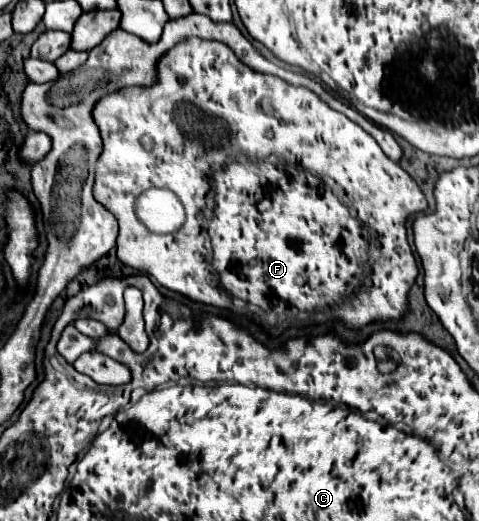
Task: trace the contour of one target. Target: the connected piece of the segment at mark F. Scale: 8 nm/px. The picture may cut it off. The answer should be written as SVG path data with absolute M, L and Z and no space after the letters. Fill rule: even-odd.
M191 39L185 43L179 43L175 49L171 49L161 61L159 61L159 83L153 87L127 87L121 89L117 93L111 93L107 97L103 97L95 109L93 109L93 119L101 129L101 137L103 137L103 153L97 161L97 183L95 183L95 199L101 201L119 221L119 237L117 237L117 257L121 259L123 265L135 267L137 271L151 275L159 285L183 293L185 297L193 299L193 301L201 301L207 305L217 305L217 307L231 307L231 301L227 299L227 295L231 297L239 297L245 303L255 303L257 307L261 307L265 313L269 311L277 311L277 313L295 313L297 311L313 311L313 309L321 309L321 307L329 307L329 305L341 305L345 301L345 307L341 307L339 313L341 319L345 321L347 327L351 329L361 329L363 325L371 323L371 321L387 321L387 319L401 319L403 313L407 311L407 293L417 277L417 263L415 263L414 254L411 253L411 247L407 243L407 231L405 231L405 219L409 213L417 213L427 209L427 201L421 193L421 189L417 187L417 183L399 167L399 163L391 161L385 153L381 153L379 145L375 143L373 137L369 137L369 133L365 133L361 127L357 127L351 119L347 119L343 113L333 111L329 105L325 105L313 91L305 89L305 87L293 87L287 81L273 77L273 75L265 75L259 71L249 69L243 61L239 61L239 57L225 45L225 43L217 43L217 41L201 41L201 39ZM193 105L197 109L203 109L205 113L209 113L207 117L201 115L193 115ZM247 133L255 133L255 135L267 135L269 139L281 139L281 135L287 135L287 145L291 149L287 161L279 161L277 157L267 157L265 161L229 161L221 171L215 171L215 163L219 161L215 153L219 153L221 149L227 149L227 137L235 137L235 135L247 135ZM151 187L165 187L171 189L173 193L177 193L177 197L183 201L186 211L186 221L183 223L183 229L171 235L157 235L145 229L143 223L137 223L137 217L133 217L133 205L137 201L137 197L151 189ZM337 201L341 201L351 215L337 215ZM215 209L215 217L211 217L211 221L205 217L207 211ZM367 231L371 231L375 235L375 239L379 241L379 257L373 263L371 275L367 277L367 285L361 285L361 269L363 263L369 259L367 253ZM209 237L211 243L211 253L207 254L207 249L201 249L200 246L206 242Z

